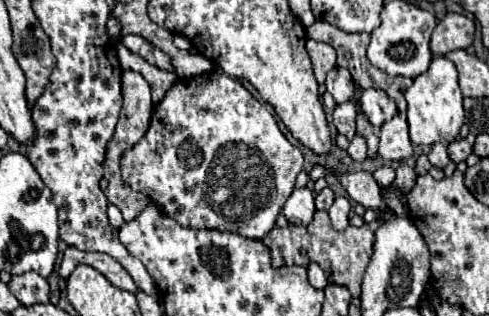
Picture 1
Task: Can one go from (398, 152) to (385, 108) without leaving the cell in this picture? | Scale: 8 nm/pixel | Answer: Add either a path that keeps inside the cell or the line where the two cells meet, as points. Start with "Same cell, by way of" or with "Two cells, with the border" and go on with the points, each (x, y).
Two cells, with the border (381, 128), (381, 126), (384, 125), (384, 123), (391, 121), (396, 115), (399, 114)

